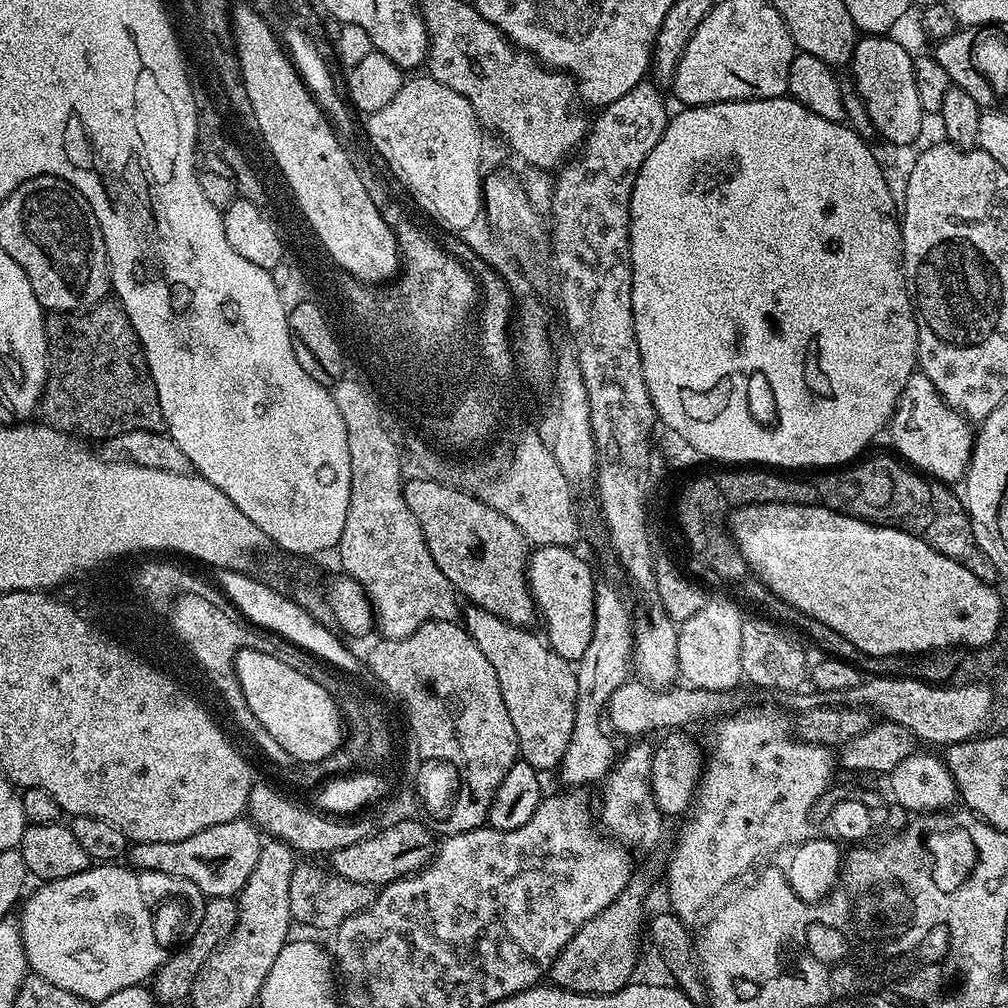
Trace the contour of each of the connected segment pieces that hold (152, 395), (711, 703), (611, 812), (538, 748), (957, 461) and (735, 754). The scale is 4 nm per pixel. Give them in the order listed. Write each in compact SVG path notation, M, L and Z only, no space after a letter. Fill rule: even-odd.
M105 298L86 312L53 312L44 321L48 343L48 377L38 405L43 423L84 442L103 442L130 430L164 432L164 415L142 342L120 301Z
M632 678L628 683L618 686L618 690L614 690L614 694L608 699L606 720L610 728L612 723L613 733L621 732L624 736L644 738L647 737L644 736L647 732L660 734L665 730L684 730L689 727L687 724L692 724L695 720L708 720L711 716L723 717L737 707L734 697L736 696L731 693L711 692L691 686L672 686L667 690L657 690Z
M636 742L633 748L623 749L622 755L612 765L602 781L604 793L598 800L598 820L603 831L613 841L629 850L652 852L664 836L666 817L656 804L652 793L652 753L653 745ZM604 823L604 824L603 824Z
M468 606L462 612L463 627L468 629L474 642L478 642L478 650L490 658L490 666L498 674L498 682L502 690L502 702L506 702L506 714L510 714L510 722L514 722L514 730L518 734L520 747L519 759L534 766L537 772L547 774L548 771L559 769L562 758L566 754L566 746L570 746L570 734L574 730L576 717L576 695L578 682L573 661L559 656L554 649L548 647L543 635L535 636L528 628L519 628L494 614L490 610L482 610Z
M913 372L906 382L890 421L891 432L893 446L913 469L948 486L955 485L955 480L963 481L972 457L973 425L963 412L949 405L924 372Z
M738 710L717 723L712 738L714 752L708 766L705 765L701 786L696 792L693 816L681 832L668 866L671 909L690 928L701 925L709 917L708 910L714 898L745 877L746 872L751 873L759 857L772 854L778 844L811 837L812 810L833 783L831 780L836 771L833 751L791 735L786 714L778 710Z

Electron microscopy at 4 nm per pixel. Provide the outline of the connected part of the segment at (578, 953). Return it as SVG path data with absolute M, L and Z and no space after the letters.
M648 868L645 872L633 871L632 879L618 894L618 898L602 914L590 918L566 942L566 946L554 958L547 979L557 988L587 996L613 996L633 983L636 972L636 955L640 952L640 927L645 927L644 899L652 888L656 872Z

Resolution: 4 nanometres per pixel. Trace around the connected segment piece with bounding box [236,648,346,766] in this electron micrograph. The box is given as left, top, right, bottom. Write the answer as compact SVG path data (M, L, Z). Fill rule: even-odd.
M243 648L236 654L236 673L238 682L242 688L242 694L246 696L246 706L258 718L258 722L268 731L270 738L282 746L282 750L293 761L301 760L301 765L318 762L333 754L341 746L346 736L346 728L342 723L342 715L336 700L326 690L318 686L318 683L310 681L303 674L298 674L286 663L280 662L271 652L259 652L253 648Z

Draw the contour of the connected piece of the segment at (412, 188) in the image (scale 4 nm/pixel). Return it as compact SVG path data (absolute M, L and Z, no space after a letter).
M421 74L421 76L414 77L413 80L412 77L405 79L403 86L398 90L398 94L394 94L394 98L390 98L390 103L382 106L382 110L367 113L366 120L368 120L368 140L372 143L371 151L385 159L390 170L395 174L397 182L411 194L414 202L427 219L439 224L448 233L455 234L464 234L464 231L476 219L481 219L484 206L484 182L482 171L480 172L480 159L484 156L484 135L486 135L486 132L480 119L474 114L474 106L470 106L470 102L466 98L462 98L462 94L450 90L450 86L442 86L442 82L438 82L433 76Z

